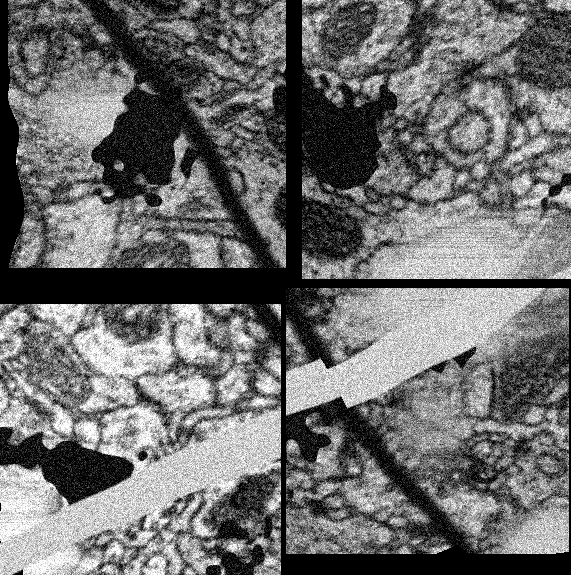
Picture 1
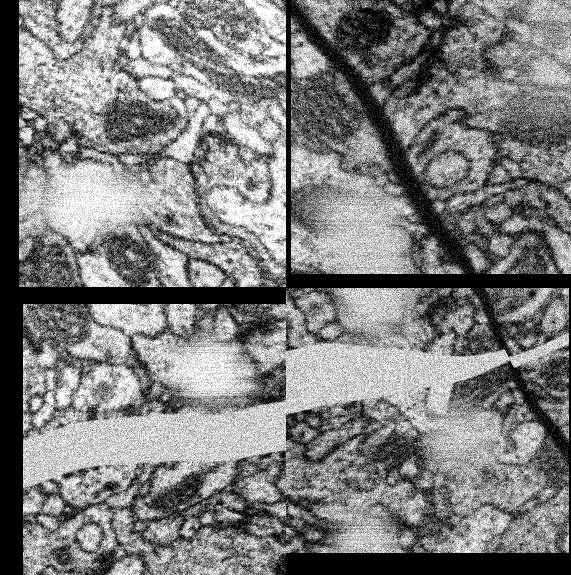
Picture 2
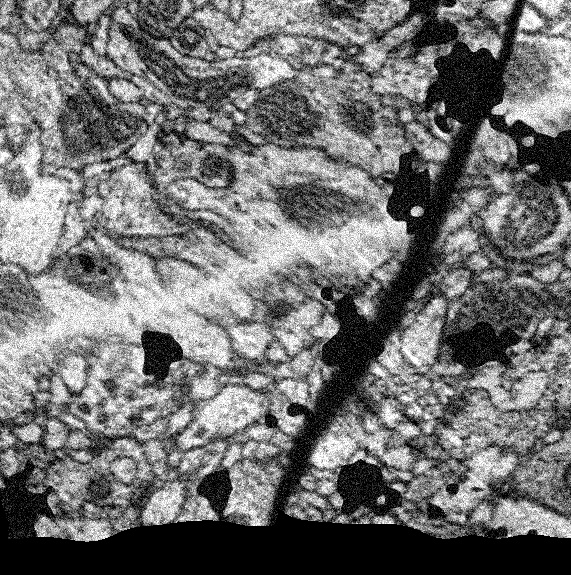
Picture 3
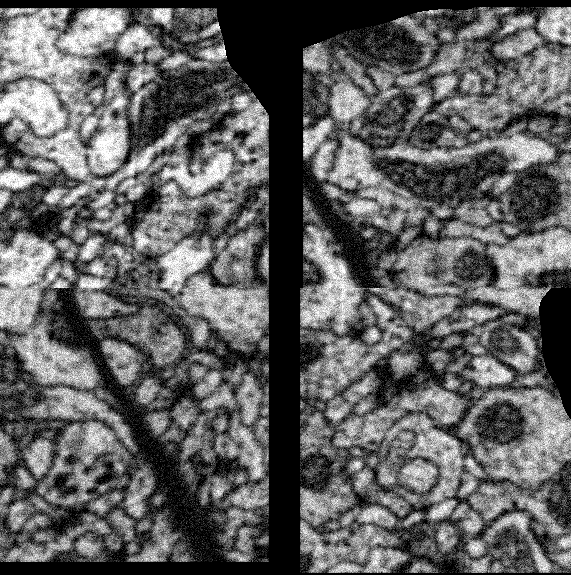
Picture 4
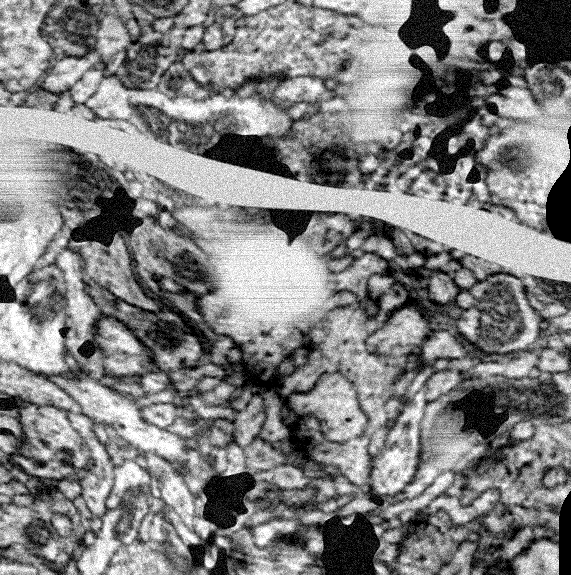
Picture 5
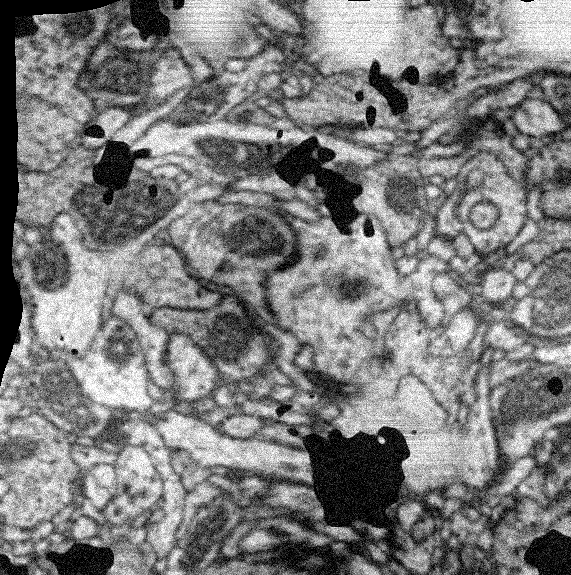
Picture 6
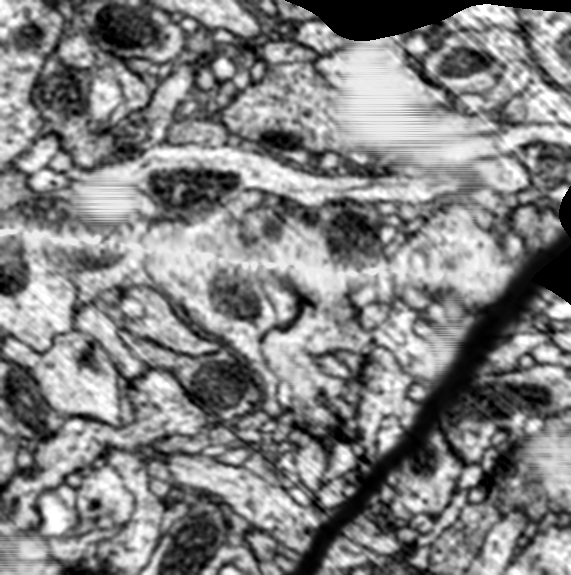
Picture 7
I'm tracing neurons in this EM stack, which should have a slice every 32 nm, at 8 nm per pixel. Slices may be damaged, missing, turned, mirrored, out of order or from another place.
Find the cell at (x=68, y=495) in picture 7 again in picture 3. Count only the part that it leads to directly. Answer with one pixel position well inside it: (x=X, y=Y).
(x=72, y=369)

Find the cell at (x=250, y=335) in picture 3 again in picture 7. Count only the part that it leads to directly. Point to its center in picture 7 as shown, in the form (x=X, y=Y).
(x=233, y=458)

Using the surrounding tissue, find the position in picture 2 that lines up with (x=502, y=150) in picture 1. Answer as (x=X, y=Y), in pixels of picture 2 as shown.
(x=480, y=184)

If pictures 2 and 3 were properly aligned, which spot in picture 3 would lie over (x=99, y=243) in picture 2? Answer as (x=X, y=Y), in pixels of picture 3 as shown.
(x=54, y=267)

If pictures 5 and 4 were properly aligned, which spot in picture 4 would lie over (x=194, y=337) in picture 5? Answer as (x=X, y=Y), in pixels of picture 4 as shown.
(x=177, y=325)

